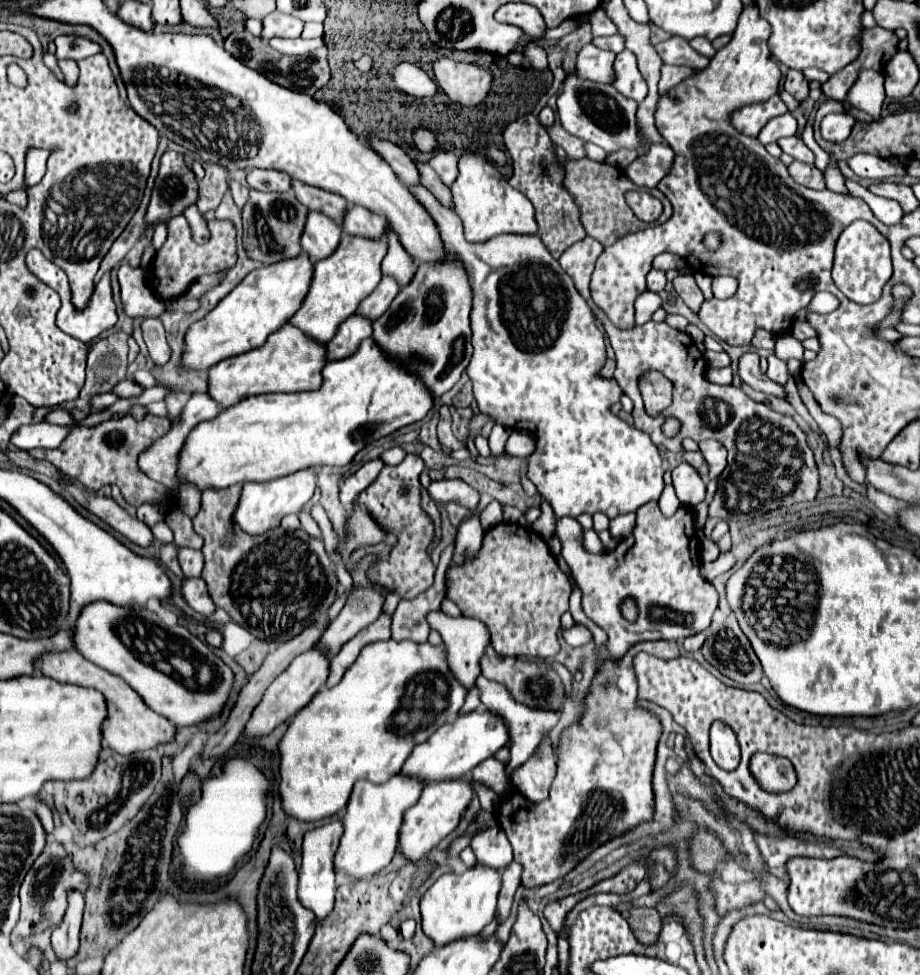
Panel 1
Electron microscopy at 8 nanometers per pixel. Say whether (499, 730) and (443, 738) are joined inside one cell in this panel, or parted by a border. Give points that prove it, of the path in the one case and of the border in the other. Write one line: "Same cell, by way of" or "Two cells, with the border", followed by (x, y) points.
Same cell, by way of (479, 736), (459, 732)

